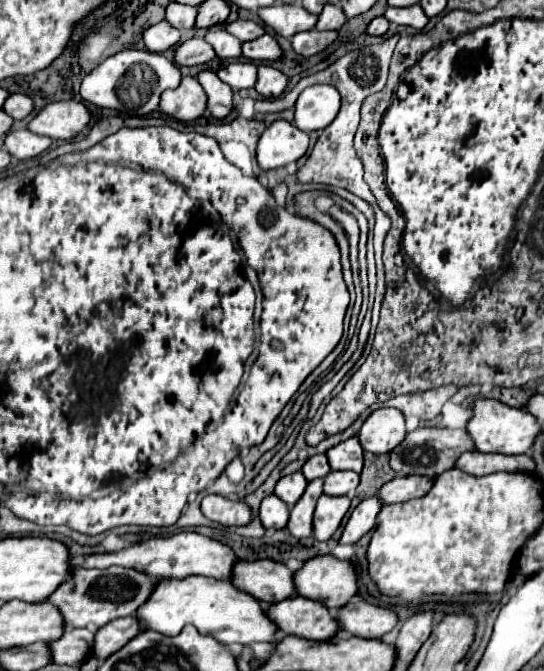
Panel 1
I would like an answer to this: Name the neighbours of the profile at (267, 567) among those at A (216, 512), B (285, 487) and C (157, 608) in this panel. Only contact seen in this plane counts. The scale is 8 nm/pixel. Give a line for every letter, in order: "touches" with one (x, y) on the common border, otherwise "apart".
A: apart
B: apart
C: touches (248, 593)

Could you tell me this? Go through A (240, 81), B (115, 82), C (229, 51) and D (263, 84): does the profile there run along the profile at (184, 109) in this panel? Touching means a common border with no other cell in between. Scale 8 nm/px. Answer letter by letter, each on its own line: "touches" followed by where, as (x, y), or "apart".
A: apart
B: touches (168, 89)
C: apart
D: apart

